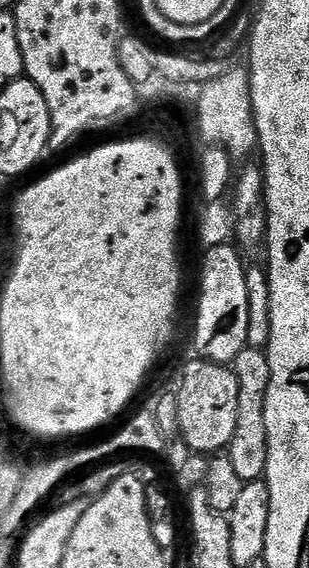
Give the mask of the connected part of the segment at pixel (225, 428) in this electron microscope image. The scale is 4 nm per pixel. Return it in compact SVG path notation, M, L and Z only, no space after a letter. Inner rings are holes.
M194 359L183 369L183 382L177 387L177 419L179 420L178 436L181 438L183 444L190 449L192 454L207 453L206 455L214 455L220 451L226 450L227 446L231 444L233 439L233 431L237 431L237 375L231 365L218 365L212 361L204 361L202 359Z

